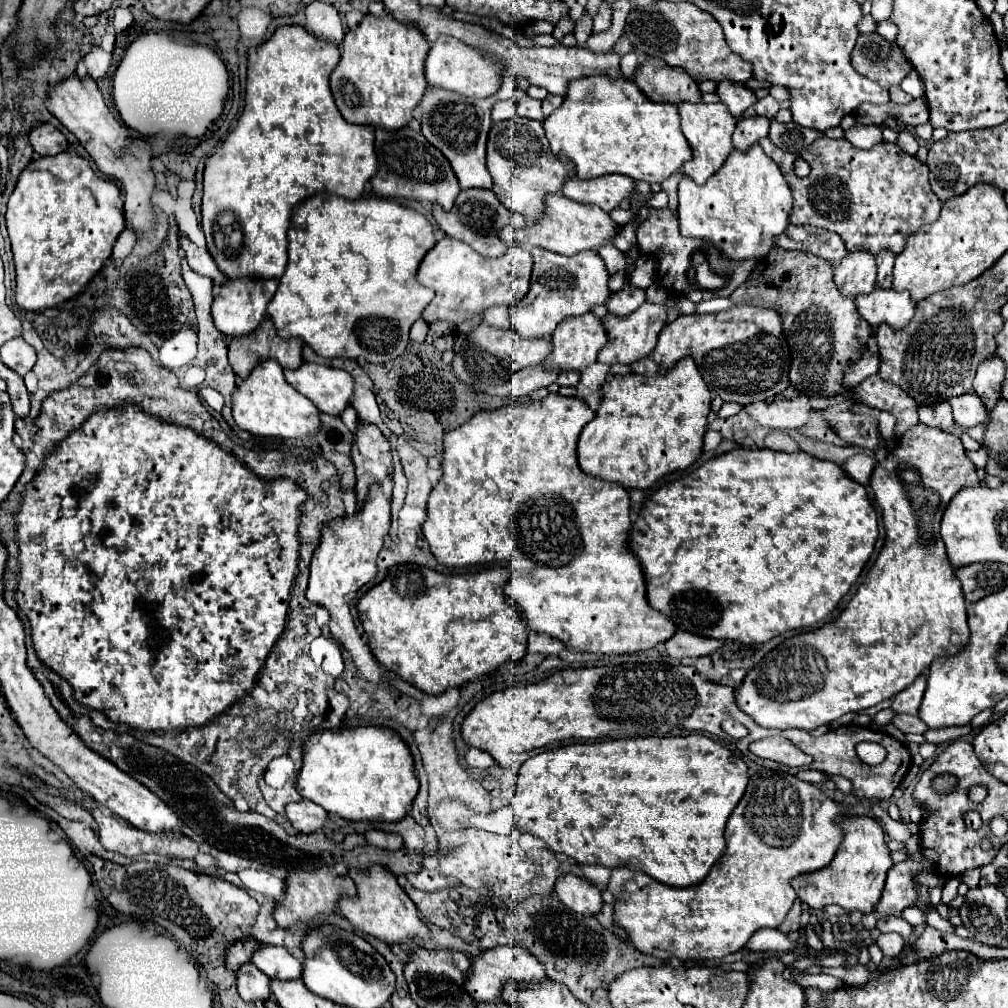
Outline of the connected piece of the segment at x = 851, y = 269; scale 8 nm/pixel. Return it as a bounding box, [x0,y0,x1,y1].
[835,250,875,298]

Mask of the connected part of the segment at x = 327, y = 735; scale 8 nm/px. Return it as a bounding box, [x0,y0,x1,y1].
[297,726,419,822]

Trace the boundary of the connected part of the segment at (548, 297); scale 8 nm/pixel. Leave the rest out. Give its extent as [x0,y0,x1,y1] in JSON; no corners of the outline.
[509,246,609,338]

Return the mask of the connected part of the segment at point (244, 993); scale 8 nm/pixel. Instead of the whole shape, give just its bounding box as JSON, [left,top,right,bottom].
[235,962,271,1002]

